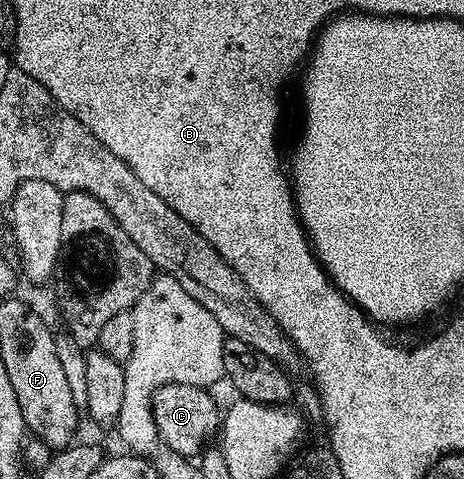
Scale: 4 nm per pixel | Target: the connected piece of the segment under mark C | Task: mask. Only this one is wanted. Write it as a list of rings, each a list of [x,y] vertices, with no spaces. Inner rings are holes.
[[[171,383],[162,385],[152,395],[152,416],[156,422],[156,432],[167,450],[185,457],[196,457],[205,450],[208,438],[222,427],[222,407],[216,404],[213,392],[206,387]]]

